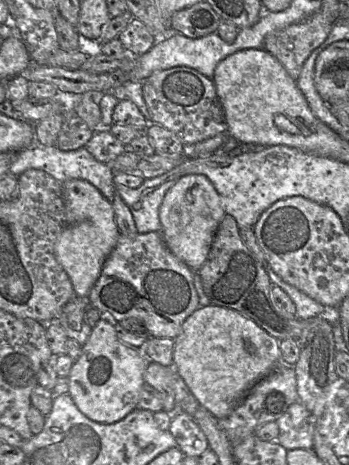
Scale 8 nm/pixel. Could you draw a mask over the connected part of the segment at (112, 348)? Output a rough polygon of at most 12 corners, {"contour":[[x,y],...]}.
{"contour":[[102,316],[68,394],[92,421],[137,408],[147,362]]}

